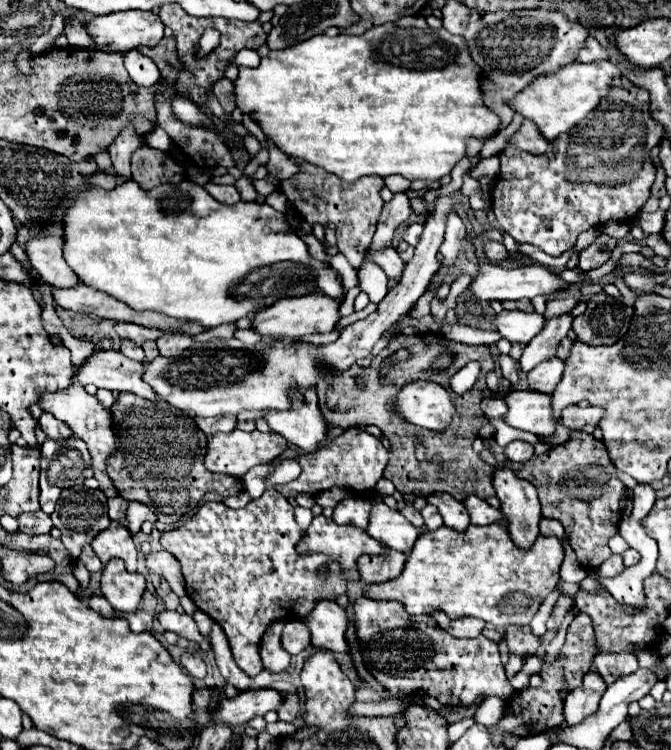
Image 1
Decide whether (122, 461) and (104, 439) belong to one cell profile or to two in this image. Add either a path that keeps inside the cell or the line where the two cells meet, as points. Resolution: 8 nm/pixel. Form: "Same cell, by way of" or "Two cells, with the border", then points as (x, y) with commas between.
Two cells, with the border (110, 408), (112, 410), (113, 428), (116, 432), (117, 453), (114, 453), (107, 460), (107, 472), (119, 496)

